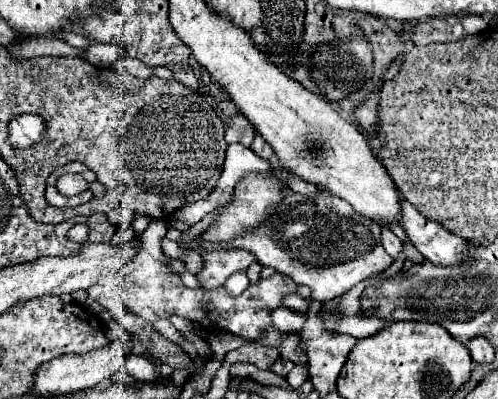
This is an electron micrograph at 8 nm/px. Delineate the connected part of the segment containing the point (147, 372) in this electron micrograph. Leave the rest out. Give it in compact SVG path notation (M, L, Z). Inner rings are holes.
M126 356L126 362L124 362L122 368L132 378L136 378L136 382L152 382L152 380L158 378L156 366L144 356Z

